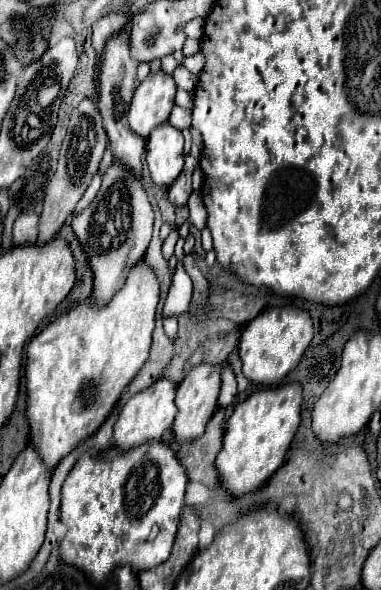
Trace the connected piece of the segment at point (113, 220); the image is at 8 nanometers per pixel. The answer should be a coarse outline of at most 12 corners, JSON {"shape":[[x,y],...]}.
{"shape":[[113,163],[73,219],[107,305],[151,241],[139,179]]}

